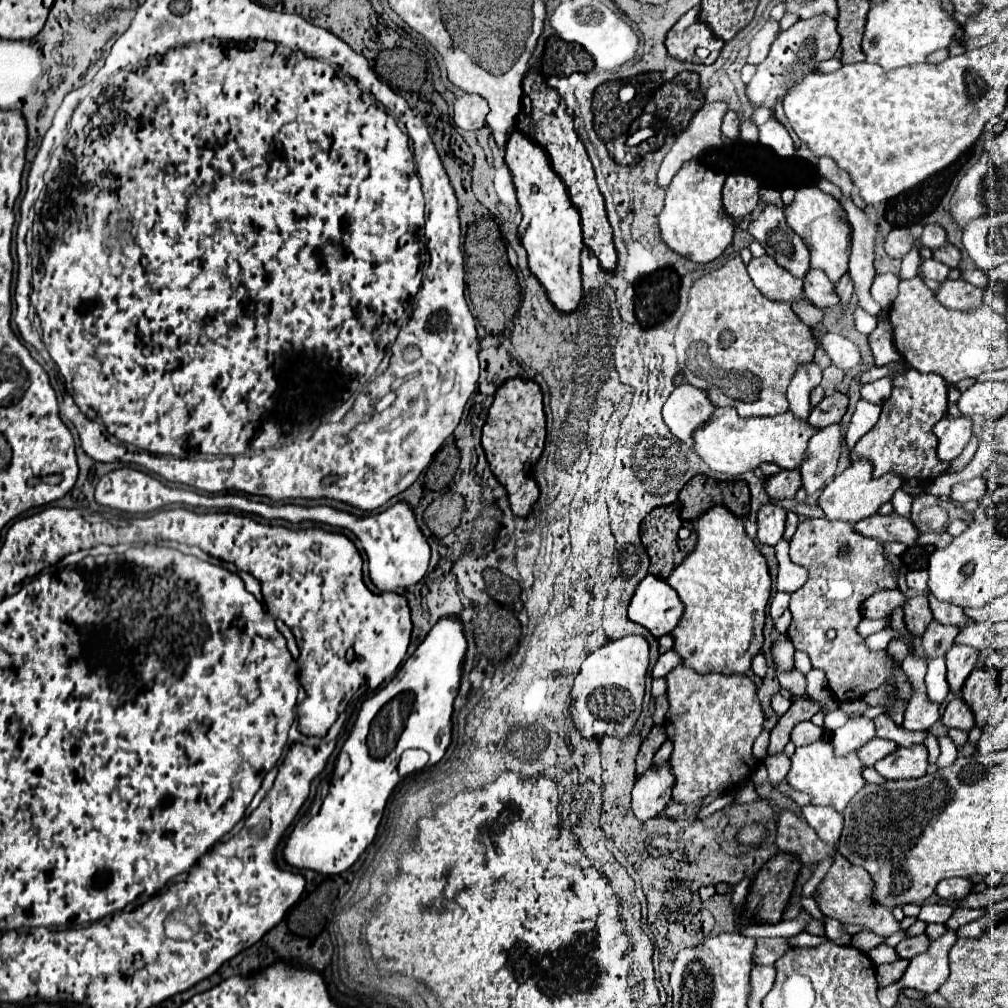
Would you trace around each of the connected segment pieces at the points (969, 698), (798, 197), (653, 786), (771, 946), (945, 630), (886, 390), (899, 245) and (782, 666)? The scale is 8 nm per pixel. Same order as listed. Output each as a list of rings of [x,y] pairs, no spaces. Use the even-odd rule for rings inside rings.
[[[983,666],[983,668],[975,668],[969,674],[969,678],[961,690],[961,696],[969,704],[973,716],[975,716],[975,722],[981,728],[985,728],[989,724],[997,694],[999,694],[997,670]]]
[[[803,186],[797,188],[793,202],[785,206],[785,216],[787,224],[803,238],[805,246],[809,248],[811,268],[823,270],[831,282],[837,282],[847,272],[851,254],[851,226],[845,218],[841,202],[837,202],[831,194],[821,192],[817,186]]]
[[[669,760],[661,766],[651,766],[647,772],[643,772],[635,786],[633,786],[633,812],[639,820],[649,820],[665,810],[665,806],[671,804],[673,796],[673,766],[669,766]]]
[[[757,938],[755,960],[757,960],[757,962],[771,962],[771,964],[775,964],[777,958],[779,958],[787,948],[791,948],[787,938]]]
[[[931,622],[923,634],[923,650],[927,658],[945,656],[947,650],[953,646],[953,638],[959,634],[957,626],[943,626],[939,622]]]
[[[885,376],[885,378],[879,378],[875,382],[863,384],[861,386],[861,398],[869,400],[869,402],[883,404],[891,396],[891,390],[893,390],[893,384],[891,382],[893,382],[893,378],[891,376]]]
[[[893,228],[885,240],[885,252],[891,258],[903,258],[913,244],[915,244],[915,238],[911,236],[909,228]]]
[[[779,634],[777,640],[773,642],[773,648],[771,648],[771,654],[773,654],[773,660],[775,660],[775,666],[779,672],[789,672],[789,670],[795,670],[793,666],[793,644],[787,640],[785,634]]]

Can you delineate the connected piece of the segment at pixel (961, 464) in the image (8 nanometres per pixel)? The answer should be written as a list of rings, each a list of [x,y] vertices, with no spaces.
[[[973,436],[963,452],[951,461],[950,472],[960,472],[973,458],[979,445],[979,438]]]

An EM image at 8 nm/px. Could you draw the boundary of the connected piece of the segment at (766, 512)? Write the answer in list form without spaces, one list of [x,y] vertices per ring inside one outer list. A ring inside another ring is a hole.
[[[765,504],[757,516],[757,538],[761,544],[775,546],[785,532],[785,510],[777,504]]]

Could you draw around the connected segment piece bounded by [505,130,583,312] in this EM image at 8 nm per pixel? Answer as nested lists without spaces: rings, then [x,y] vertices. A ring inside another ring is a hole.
[[[517,130],[509,134],[505,162],[513,174],[519,208],[523,212],[519,238],[529,254],[529,268],[545,286],[555,308],[561,312],[573,312],[581,300],[579,254],[583,250],[583,232],[579,210],[573,206],[563,180],[553,172],[545,148],[537,146],[537,142],[525,134]]]

